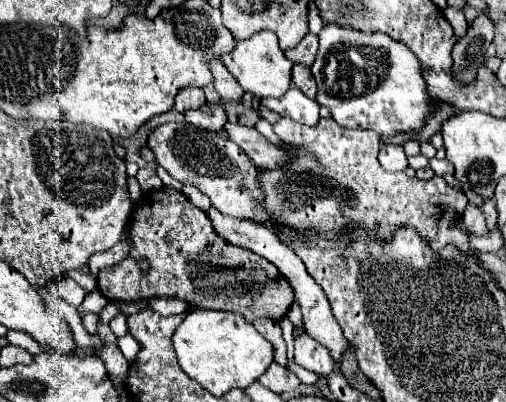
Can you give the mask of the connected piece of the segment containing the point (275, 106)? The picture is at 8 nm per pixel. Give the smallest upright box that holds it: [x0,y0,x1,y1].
[261,87,319,125]

